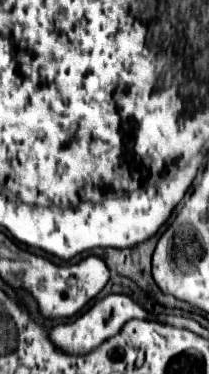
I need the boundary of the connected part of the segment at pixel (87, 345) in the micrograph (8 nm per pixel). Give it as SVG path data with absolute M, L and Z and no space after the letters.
M109 294L105 298L101 298L99 302L95 302L87 314L83 314L81 318L75 318L73 322L63 322L63 324L57 324L53 330L51 330L51 340L53 344L57 344L57 348L69 352L69 354L85 354L93 348L97 348L101 342L105 342L107 338L115 336L121 326L127 322L127 320L133 320L133 318L143 318L143 320L153 320L155 316L151 312L147 312L145 308L141 308L137 302L133 302L129 296L125 294Z

